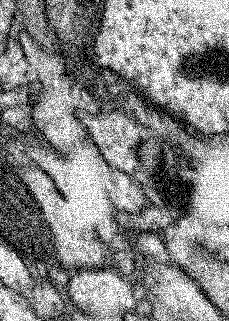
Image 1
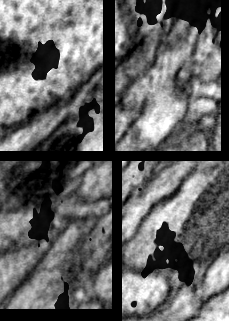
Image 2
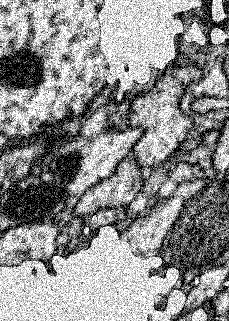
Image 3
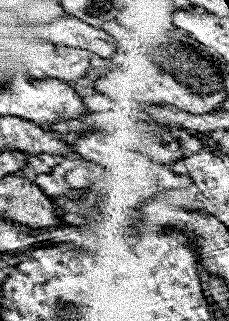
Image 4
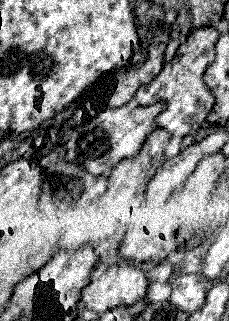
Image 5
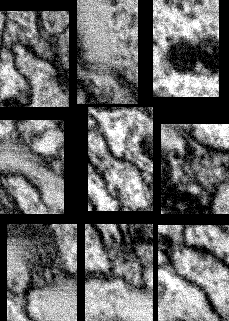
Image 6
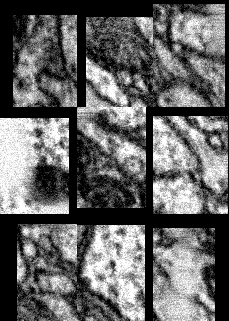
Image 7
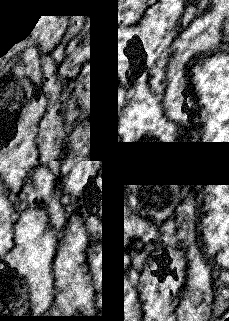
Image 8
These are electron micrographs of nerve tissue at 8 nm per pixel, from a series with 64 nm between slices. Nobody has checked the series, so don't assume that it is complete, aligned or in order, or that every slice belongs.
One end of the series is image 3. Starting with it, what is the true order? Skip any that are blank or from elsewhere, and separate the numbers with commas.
3, 7, 2, 1, 6, 5, 8, 4

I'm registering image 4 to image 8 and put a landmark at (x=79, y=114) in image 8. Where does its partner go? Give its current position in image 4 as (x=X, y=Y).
(x=179, y=144)

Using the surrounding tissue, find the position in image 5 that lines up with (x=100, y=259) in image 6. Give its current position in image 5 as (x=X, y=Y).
(x=127, y=249)

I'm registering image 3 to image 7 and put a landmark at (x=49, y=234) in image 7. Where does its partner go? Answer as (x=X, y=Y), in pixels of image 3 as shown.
(x=195, y=118)

